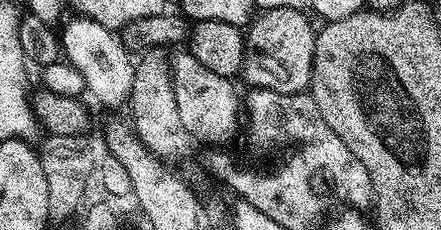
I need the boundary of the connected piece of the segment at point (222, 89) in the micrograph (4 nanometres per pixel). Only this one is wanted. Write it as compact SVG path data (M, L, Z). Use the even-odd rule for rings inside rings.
M181 51L170 61L172 71L172 86L178 99L178 115L182 115L182 127L197 142L228 141L236 133L236 124L242 121L242 97L236 94L236 81L223 77L210 67L202 67L192 54Z

